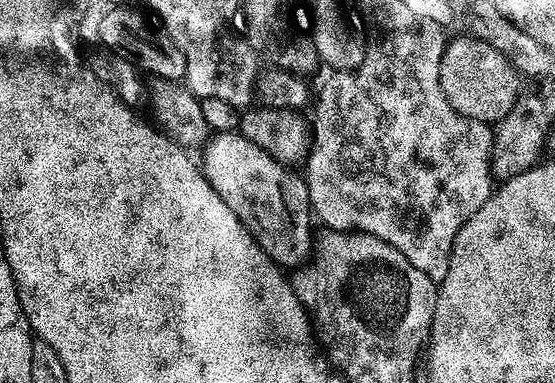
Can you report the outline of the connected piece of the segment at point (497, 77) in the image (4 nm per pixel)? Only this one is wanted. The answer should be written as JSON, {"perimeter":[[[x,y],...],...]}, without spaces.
{"perimeter":[[[453,36],[446,41],[441,65],[443,92],[451,108],[463,116],[490,124],[500,122],[519,101],[520,94],[517,93],[521,90],[520,80],[519,71],[513,65],[510,55],[491,48],[491,44],[464,36]]]}

